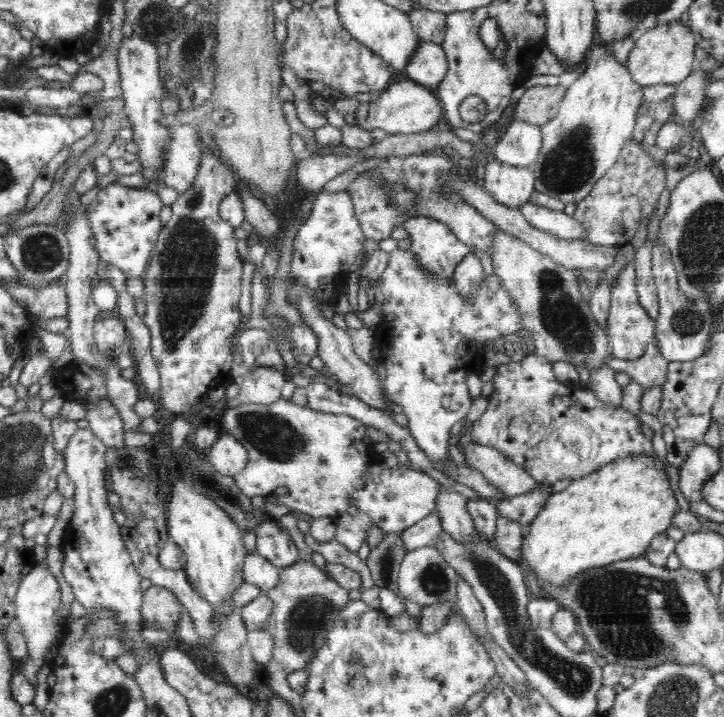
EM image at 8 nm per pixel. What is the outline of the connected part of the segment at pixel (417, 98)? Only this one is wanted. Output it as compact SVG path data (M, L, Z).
M407 78L400 80L393 85L390 85L388 89L382 91L378 100L375 102L362 103L356 110L353 116L356 118L354 125L359 126L363 130L368 132L374 132L375 129L382 129L388 135L396 134L415 134L424 133L433 129L436 124L442 122L442 116L444 117L444 110L439 98L437 98L435 89L430 90L427 86L418 85Z

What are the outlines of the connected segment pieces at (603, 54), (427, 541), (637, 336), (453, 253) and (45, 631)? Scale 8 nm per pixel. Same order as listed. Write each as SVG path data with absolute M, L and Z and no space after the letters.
M595 43L589 51L591 57L586 72L567 90L560 102L559 112L550 122L541 128L542 145L537 159L529 164L534 173L534 188L552 197L558 197L565 204L580 204L595 184L607 173L609 168L621 156L623 147L633 139L639 107L643 104L642 86L633 80L627 66L620 64L612 51L608 51L601 43Z
M436 510L419 520L416 524L405 528L401 534L405 552L412 552L416 548L424 548L433 544L436 536L442 532L440 515Z
M628 266L619 273L620 278L616 282L616 288L612 290L612 307L606 318L610 351L611 355L618 359L637 360L644 355L648 341L654 337L655 321L640 304L638 293L636 294L637 288L634 286L634 270Z
M413 217L402 224L411 240L412 251L422 269L449 279L455 273L455 266L470 253L464 244L441 221L429 217Z
M37 564L21 581L15 597L16 619L22 627L21 634L28 645L28 658L22 663L21 673L30 681L36 690L36 674L44 664L43 658L50 650L50 644L58 641L58 628L62 622L64 604L61 600L60 587L46 564Z

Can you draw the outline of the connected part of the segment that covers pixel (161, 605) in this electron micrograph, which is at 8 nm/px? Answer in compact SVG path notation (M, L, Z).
M152 585L144 591L141 620L153 629L174 635L184 609L182 602L168 588Z

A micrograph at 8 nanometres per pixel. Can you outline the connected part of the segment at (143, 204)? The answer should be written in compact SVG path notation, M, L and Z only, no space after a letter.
M110 183L101 188L87 207L87 214L100 260L114 265L131 279L146 270L158 235L164 226L160 212L164 204L156 191Z

